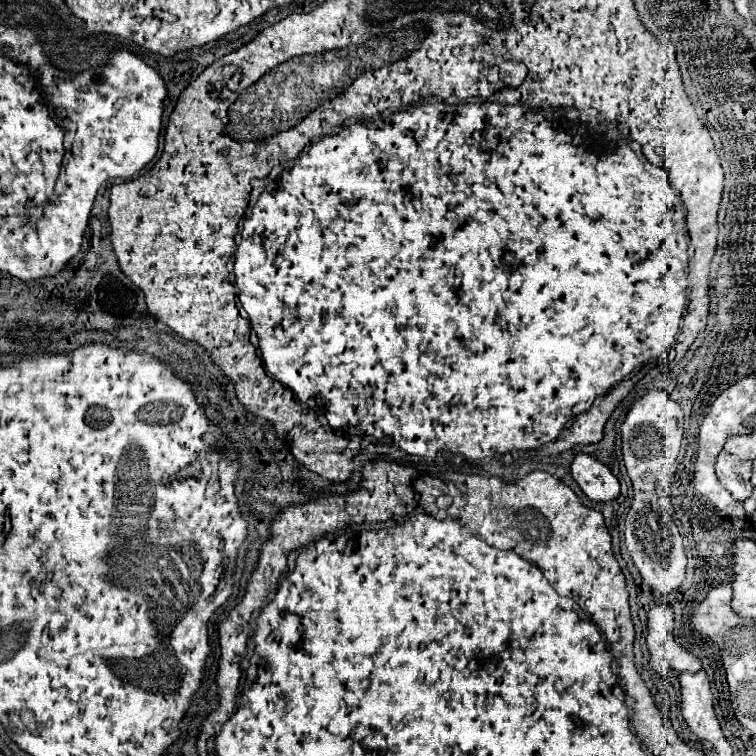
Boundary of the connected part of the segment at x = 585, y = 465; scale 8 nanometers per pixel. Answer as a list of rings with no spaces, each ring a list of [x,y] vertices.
[[[576,453],[572,459],[572,477],[592,501],[610,501],[620,495],[620,483],[612,471],[588,453]]]

